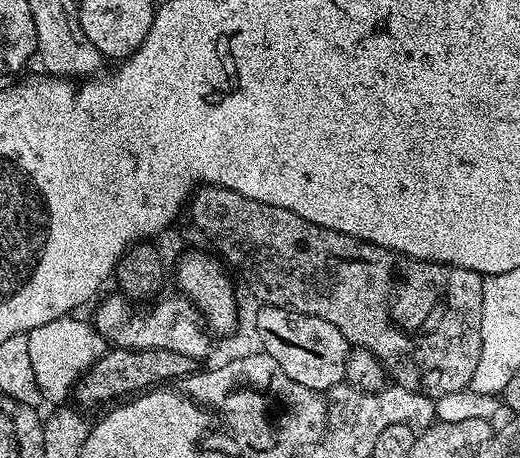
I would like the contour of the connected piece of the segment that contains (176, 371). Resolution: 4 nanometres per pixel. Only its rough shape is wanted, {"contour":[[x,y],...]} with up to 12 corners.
{"contour":[[169,349],[106,350],[77,382],[97,407],[182,379],[196,362]]}

